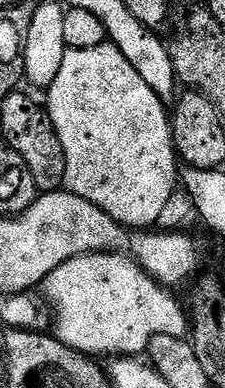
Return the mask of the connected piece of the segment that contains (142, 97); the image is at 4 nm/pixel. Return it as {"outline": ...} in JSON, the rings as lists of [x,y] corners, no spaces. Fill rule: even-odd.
{"outline":[[[103,44],[96,48],[84,48],[83,50],[67,49],[64,64],[60,64],[60,73],[56,75],[56,80],[52,80],[52,84],[45,91],[45,94],[44,105],[52,124],[56,128],[56,136],[60,136],[60,144],[64,144],[65,189],[84,200],[88,200],[88,204],[96,204],[96,208],[100,208],[100,212],[108,212],[108,216],[112,216],[112,220],[116,220],[131,231],[142,232],[147,228],[157,227],[161,210],[168,205],[168,199],[174,195],[175,190],[179,189],[180,159],[174,149],[171,115],[168,113],[167,106],[157,98],[156,92],[144,82],[140,73],[132,68],[132,64],[124,58],[117,47],[113,44]]]}

